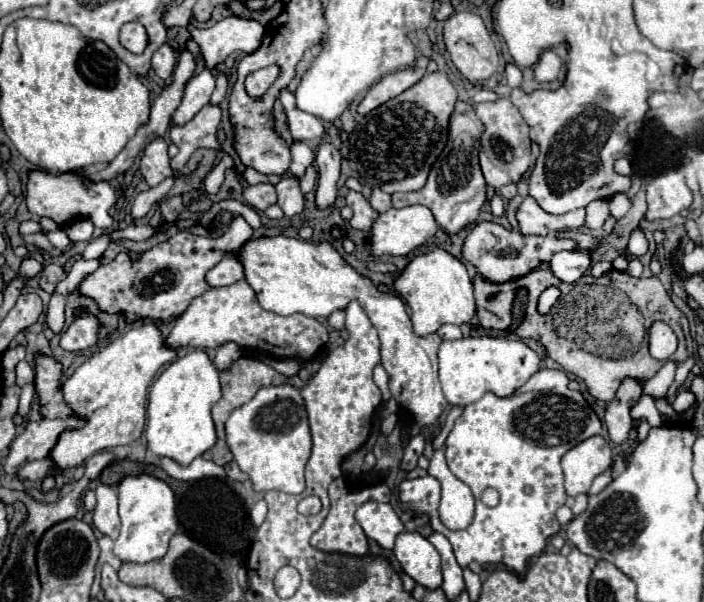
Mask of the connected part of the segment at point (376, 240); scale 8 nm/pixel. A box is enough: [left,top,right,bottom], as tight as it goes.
[371,206,439,256]

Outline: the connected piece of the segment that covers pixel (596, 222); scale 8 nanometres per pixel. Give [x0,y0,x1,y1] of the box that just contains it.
[585,200,609,228]

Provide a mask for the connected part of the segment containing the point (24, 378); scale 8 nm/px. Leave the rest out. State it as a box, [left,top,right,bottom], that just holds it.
[17,360,35,386]

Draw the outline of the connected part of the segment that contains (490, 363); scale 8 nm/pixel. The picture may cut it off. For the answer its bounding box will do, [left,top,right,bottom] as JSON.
[439,338,541,406]

